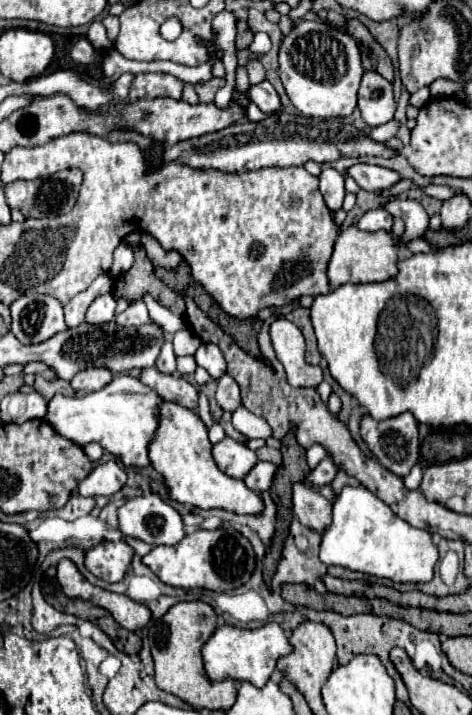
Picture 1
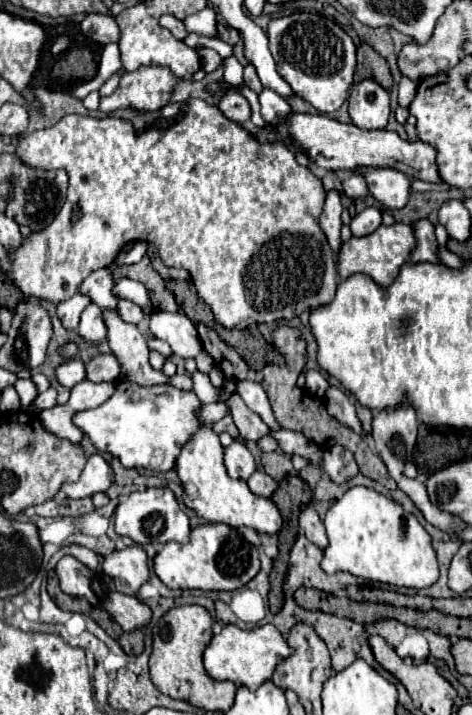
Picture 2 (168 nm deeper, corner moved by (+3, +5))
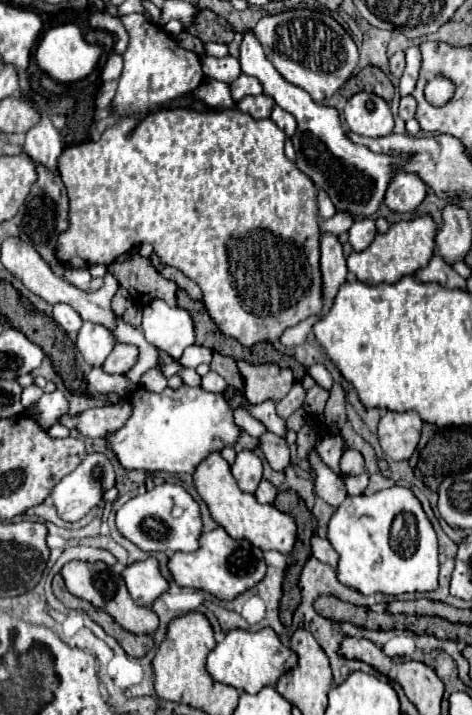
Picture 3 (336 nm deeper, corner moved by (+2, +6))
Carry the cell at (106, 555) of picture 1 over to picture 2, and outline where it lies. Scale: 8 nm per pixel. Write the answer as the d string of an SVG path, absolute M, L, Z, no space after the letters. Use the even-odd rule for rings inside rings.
M129 547L105 555L103 571L109 577L119 579L119 591L127 595L137 595L139 587L149 581L149 563L141 547Z

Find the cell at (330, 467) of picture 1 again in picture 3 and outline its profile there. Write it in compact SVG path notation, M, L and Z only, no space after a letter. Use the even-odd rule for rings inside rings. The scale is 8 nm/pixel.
M362 472L360 476L352 476L352 474L342 474L342 482L348 490L348 494L362 494L366 484L368 484L368 472Z

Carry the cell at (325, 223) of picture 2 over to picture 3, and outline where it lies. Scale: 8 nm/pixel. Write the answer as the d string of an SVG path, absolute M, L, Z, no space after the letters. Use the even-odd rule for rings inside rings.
M324 232L320 244L322 244L322 258L320 258L322 282L324 282L324 290L326 290L326 300L332 302L338 288L346 282L346 274L348 274L346 256L344 256L338 236L332 232Z

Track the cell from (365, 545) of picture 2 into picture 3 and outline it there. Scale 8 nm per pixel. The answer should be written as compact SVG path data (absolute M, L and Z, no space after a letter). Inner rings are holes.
M402 486L380 490L374 494L348 496L328 522L328 540L338 552L340 560L336 576L342 584L360 590L362 594L404 594L404 592L430 592L438 588L438 542L436 532L426 518L418 498Z

